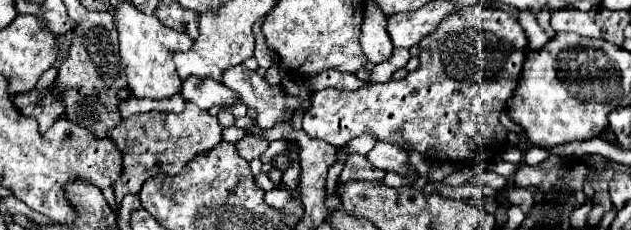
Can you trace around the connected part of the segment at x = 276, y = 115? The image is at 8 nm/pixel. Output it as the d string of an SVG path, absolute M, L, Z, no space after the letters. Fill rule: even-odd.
M243 65L229 67L223 73L223 85L235 91L247 107L257 111L257 125L263 129L273 127L277 121L283 121L285 109L309 109L311 101L285 97L279 87L271 87L265 79L261 79L255 71L245 69Z

